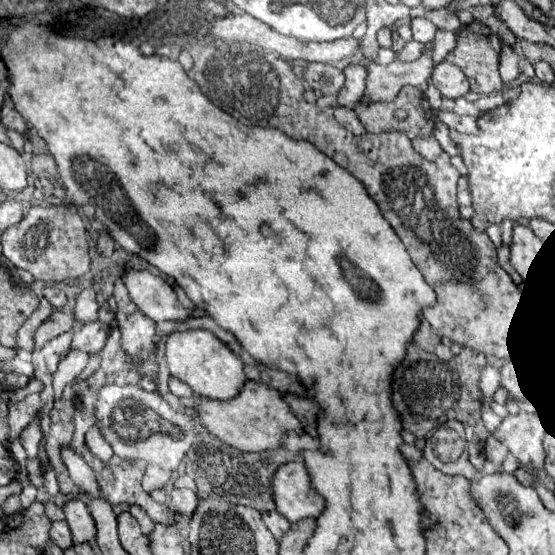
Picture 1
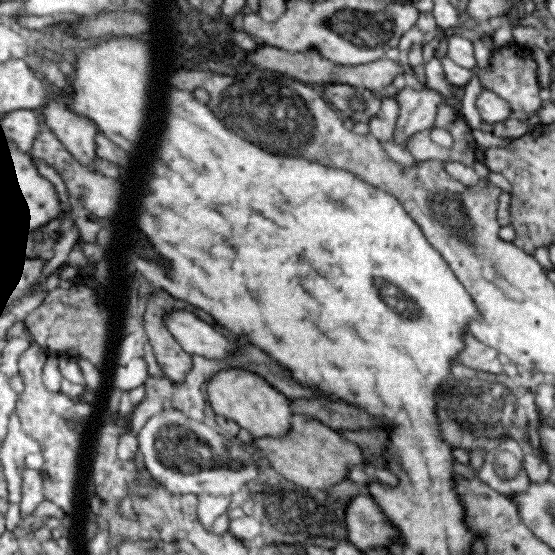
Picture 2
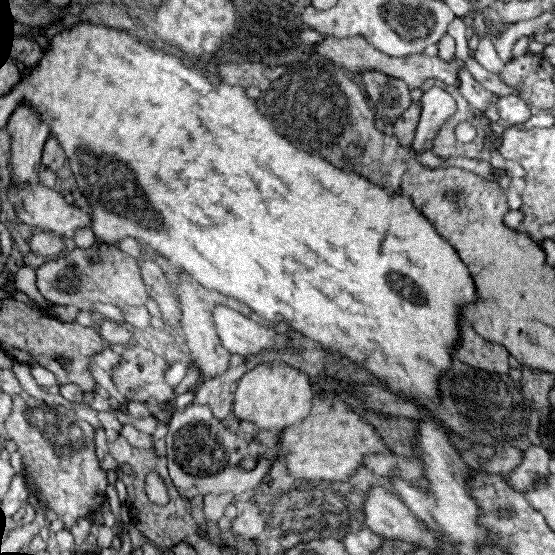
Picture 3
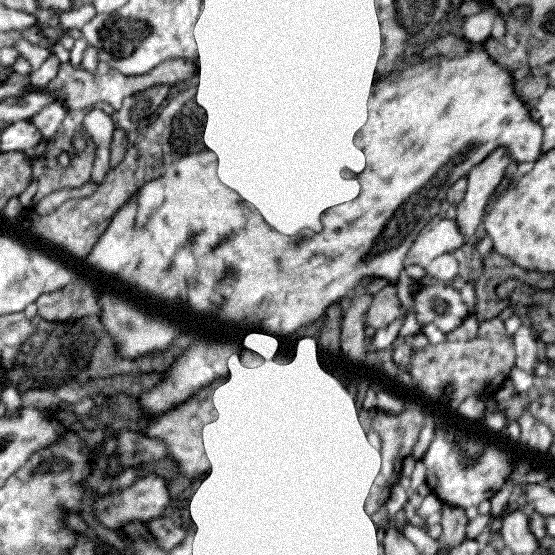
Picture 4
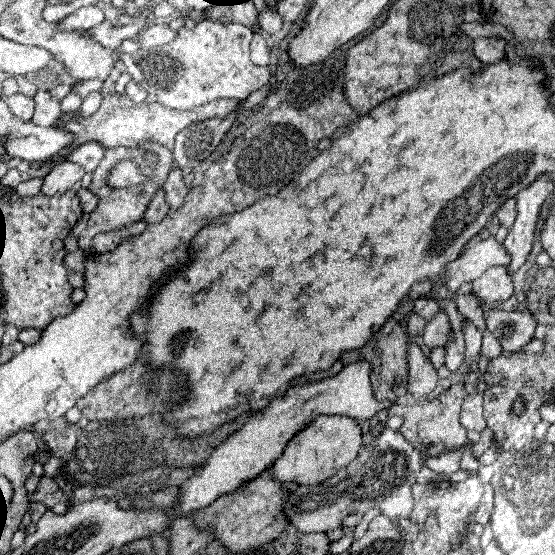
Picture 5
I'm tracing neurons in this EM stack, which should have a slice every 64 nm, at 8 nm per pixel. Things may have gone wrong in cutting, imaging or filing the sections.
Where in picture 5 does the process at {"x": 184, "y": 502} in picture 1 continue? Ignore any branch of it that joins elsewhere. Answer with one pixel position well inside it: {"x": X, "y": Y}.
{"x": 313, "y": 548}

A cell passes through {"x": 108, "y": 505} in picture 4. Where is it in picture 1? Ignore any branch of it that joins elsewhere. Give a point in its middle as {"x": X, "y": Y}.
{"x": 294, "y": 499}

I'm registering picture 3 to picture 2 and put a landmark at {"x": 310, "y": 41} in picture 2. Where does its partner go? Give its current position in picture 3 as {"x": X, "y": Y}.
{"x": 358, "y": 29}

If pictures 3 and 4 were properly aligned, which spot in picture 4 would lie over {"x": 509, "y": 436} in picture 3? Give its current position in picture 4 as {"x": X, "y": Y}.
{"x": 38, "y": 386}

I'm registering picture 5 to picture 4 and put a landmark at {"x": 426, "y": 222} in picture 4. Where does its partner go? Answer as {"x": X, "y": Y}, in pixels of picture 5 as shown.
{"x": 472, "y": 234}

